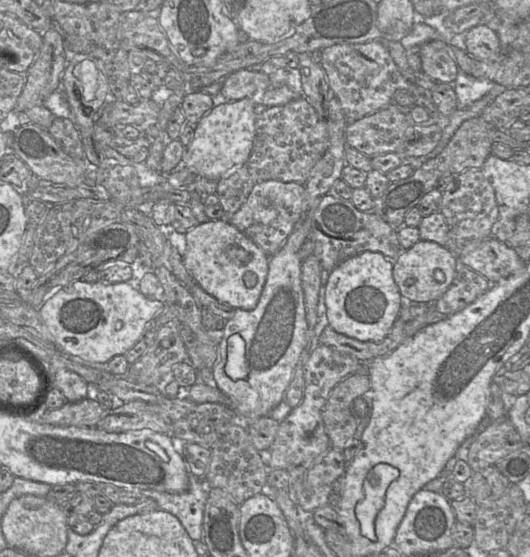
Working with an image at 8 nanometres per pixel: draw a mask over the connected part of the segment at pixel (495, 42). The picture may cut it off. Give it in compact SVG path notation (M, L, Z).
M484 23L466 31L465 44L466 52L478 60L488 60L501 52L497 33Z

